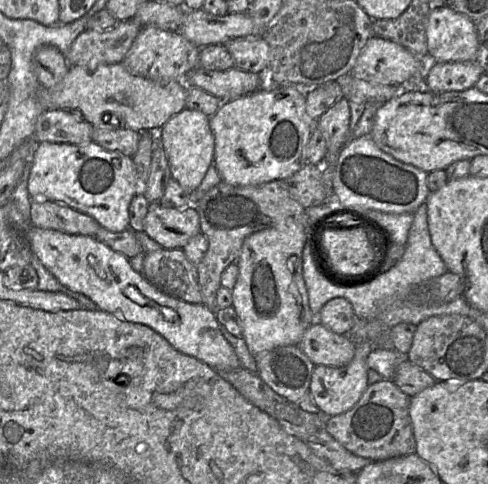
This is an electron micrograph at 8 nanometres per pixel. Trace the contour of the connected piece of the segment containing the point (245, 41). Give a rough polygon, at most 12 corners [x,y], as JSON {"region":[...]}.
{"region":[[263,37],[227,41],[234,68],[266,74],[270,47]]}

